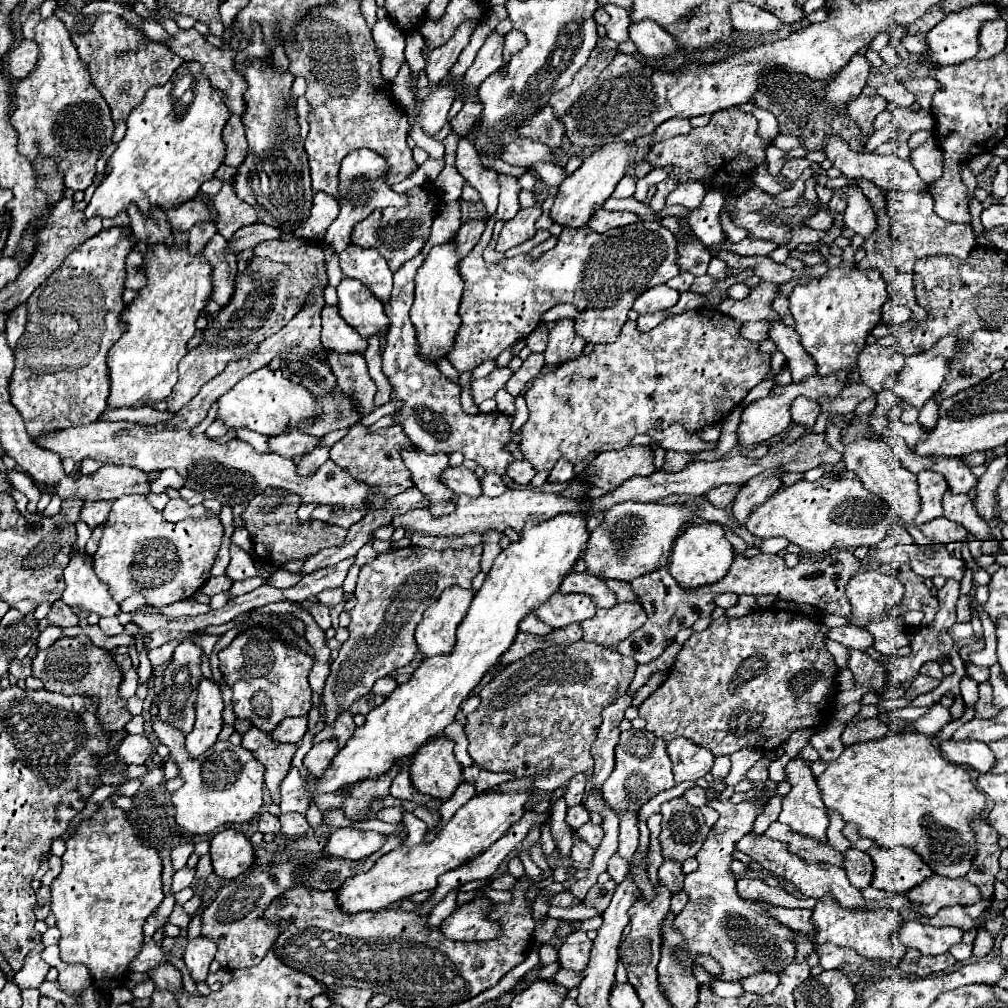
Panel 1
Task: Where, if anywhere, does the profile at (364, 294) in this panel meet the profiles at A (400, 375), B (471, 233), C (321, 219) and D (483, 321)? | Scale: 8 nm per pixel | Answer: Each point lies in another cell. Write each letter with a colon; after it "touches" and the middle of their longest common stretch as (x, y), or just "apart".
A: touches (387, 316)
B: apart
C: apart
D: apart

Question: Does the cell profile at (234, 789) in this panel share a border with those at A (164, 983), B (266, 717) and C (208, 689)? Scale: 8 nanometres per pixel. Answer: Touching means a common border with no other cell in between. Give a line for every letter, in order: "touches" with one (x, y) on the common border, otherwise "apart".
A: apart
B: apart
C: touches (198, 756)

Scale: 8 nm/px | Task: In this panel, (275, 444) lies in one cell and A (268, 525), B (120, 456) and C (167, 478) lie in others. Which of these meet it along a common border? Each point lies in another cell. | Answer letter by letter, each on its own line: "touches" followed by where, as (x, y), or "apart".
A: apart
B: touches (281, 455)
C: apart

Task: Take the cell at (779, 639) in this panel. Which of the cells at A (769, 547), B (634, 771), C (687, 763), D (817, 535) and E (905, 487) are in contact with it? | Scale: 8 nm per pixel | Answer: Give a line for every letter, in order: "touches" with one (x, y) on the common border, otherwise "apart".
A: apart
B: touches (655, 734)
C: touches (694, 743)
D: apart
E: apart

